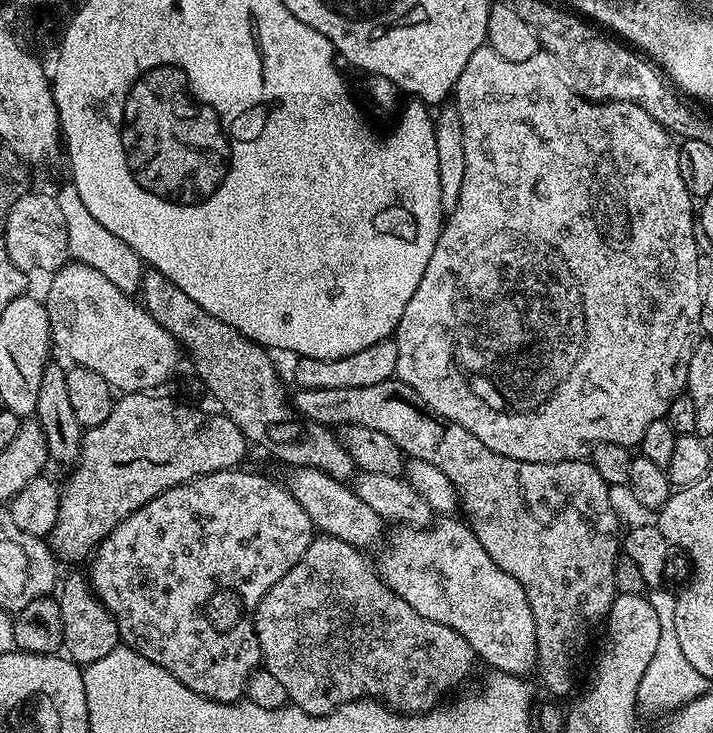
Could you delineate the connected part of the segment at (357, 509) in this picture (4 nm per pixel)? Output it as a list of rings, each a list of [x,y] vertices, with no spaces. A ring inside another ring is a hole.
[[[292,468],[289,473],[288,480],[286,479],[288,492],[298,502],[298,506],[302,506],[302,510],[306,510],[313,529],[319,530],[326,536],[342,538],[342,542],[361,550],[368,550],[371,544],[378,543],[380,539],[381,543],[385,539],[386,521],[378,514],[374,514],[374,510],[370,510],[370,506],[366,506],[366,502],[362,502],[362,498],[358,498],[356,491],[349,487],[345,481],[330,478],[330,474],[313,468]]]

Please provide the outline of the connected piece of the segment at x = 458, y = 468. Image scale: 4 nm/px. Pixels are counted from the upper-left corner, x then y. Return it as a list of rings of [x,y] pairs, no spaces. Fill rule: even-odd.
[[[395,378],[378,382],[378,386],[354,386],[350,390],[301,388],[290,403],[310,424],[353,424],[379,430],[386,438],[394,438],[405,457],[430,462],[430,466],[438,466],[438,470],[450,478],[462,512],[464,508],[466,523],[478,542],[482,542],[482,550],[526,590],[530,611],[534,614],[535,671],[540,672],[545,690],[552,696],[566,695],[576,684],[576,667],[588,648],[592,631],[605,623],[616,598],[616,559],[622,556],[622,527],[608,493],[610,485],[594,470],[591,459],[522,462],[518,458],[506,458],[482,446],[482,442],[478,442],[470,430],[458,426],[458,422],[436,415],[413,388]]]

